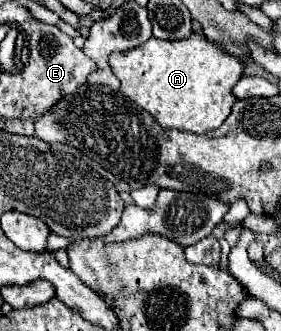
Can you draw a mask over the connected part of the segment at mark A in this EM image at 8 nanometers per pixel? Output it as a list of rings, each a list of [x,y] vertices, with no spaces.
[[[201,32],[185,40],[149,38],[139,48],[111,54],[111,70],[121,80],[123,96],[147,110],[163,128],[177,128],[193,134],[217,130],[235,104],[233,86],[241,80],[247,58],[223,50]]]

